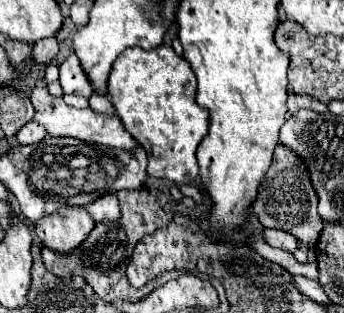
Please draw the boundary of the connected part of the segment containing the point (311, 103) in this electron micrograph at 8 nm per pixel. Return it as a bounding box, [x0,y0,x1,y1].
[287,93,328,115]

